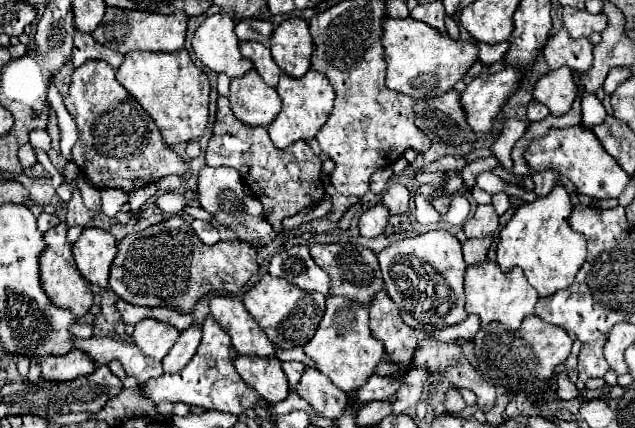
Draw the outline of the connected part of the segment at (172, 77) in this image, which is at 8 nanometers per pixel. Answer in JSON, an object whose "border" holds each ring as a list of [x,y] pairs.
{"border":[[[186,49],[172,53],[130,51],[124,55],[124,63],[120,65],[116,79],[132,97],[138,99],[144,111],[152,115],[170,147],[182,141],[196,141],[204,135],[208,125],[210,81],[206,73],[192,63]]]}

